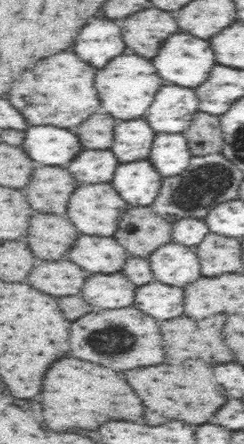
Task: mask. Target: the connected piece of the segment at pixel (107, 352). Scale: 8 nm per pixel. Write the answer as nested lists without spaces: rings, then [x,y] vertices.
[[[135,306],[113,310],[93,309],[91,314],[85,314],[71,324],[71,354],[113,370],[131,370],[139,366],[161,364],[165,360],[165,350],[157,322]]]

